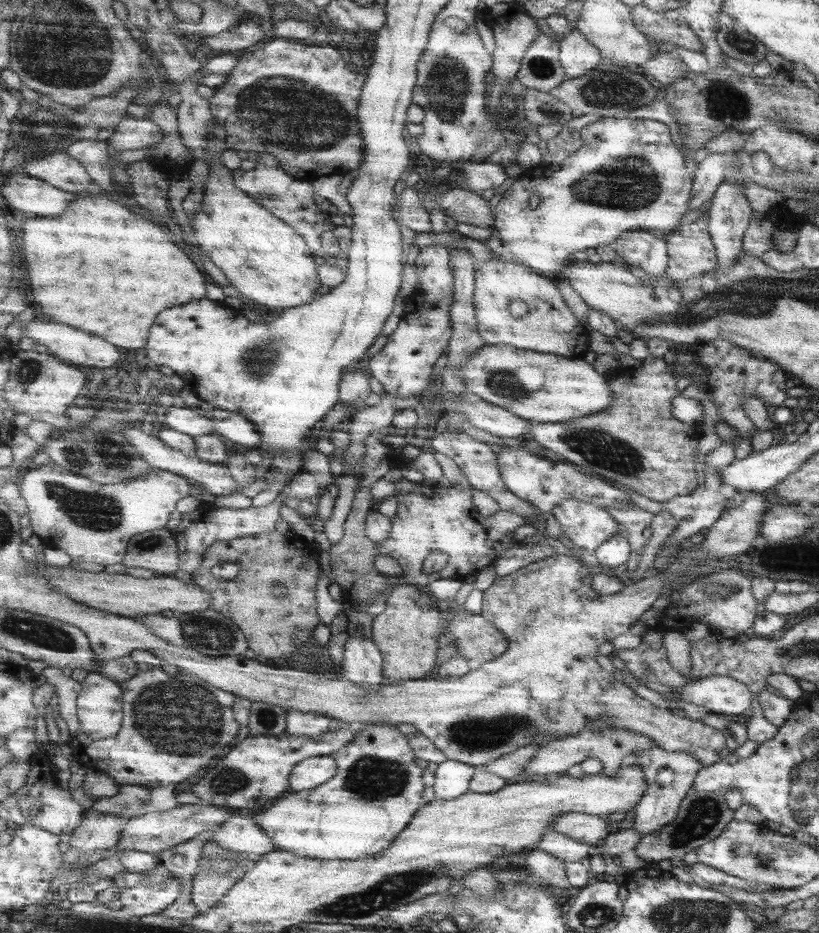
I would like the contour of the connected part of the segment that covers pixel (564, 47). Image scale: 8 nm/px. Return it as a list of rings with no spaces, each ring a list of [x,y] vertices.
[[[575,28],[567,36],[563,36],[561,44],[561,64],[571,78],[581,78],[593,72],[603,62],[601,52],[589,42],[589,38]]]

